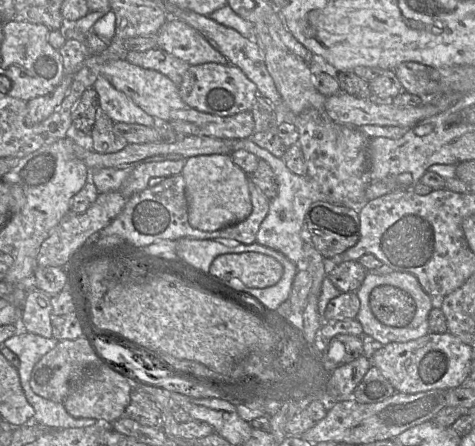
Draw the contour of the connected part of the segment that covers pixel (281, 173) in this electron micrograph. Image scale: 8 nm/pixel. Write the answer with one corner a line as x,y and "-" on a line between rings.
250,138
241,139
234,142
234,150
243,149
254,155
259,159
265,160
270,167
272,168
274,174
276,175
279,192
277,196
273,199
270,199
269,212
265,219
262,221
259,230
256,235
256,242
277,250
285,255
289,260
294,262
296,265
301,265
303,261
303,248
305,242
310,242
310,233
306,229
306,213
312,202
312,193
311,193
311,178
307,176
301,176
293,173
285,164
283,158
279,158
271,154
268,150
258,146

